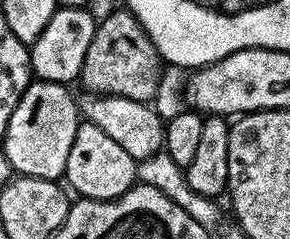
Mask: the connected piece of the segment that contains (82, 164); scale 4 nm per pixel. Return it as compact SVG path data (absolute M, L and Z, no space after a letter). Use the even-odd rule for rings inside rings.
M83 121L76 132L76 140L72 140L72 152L68 152L65 181L70 181L69 189L75 190L82 198L119 198L127 194L138 182L138 162L108 136L108 132L100 132L96 124Z

